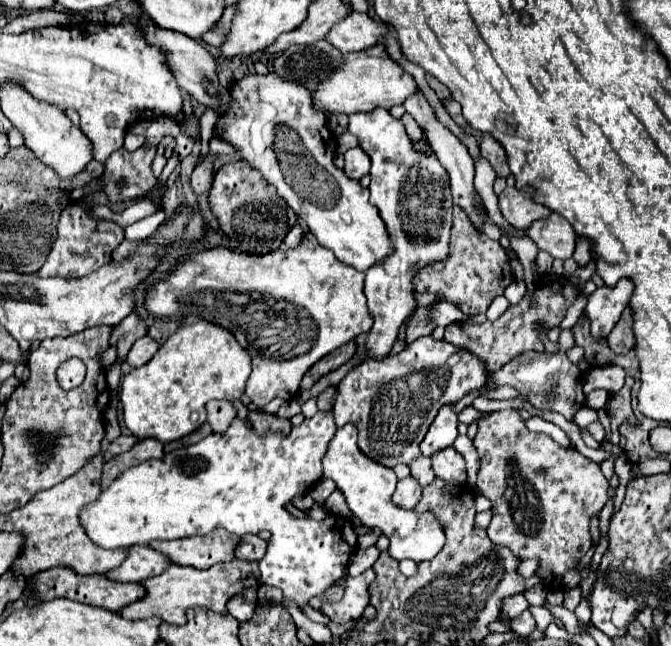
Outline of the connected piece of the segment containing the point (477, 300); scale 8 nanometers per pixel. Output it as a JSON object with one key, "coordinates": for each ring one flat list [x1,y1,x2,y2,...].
{"coordinates":[[453,206,449,243,449,261,437,262,421,268,415,279,418,293,441,293,445,301,455,303,465,315,485,313,489,303,505,291,509,281,509,259,499,241,491,241,480,234,459,206]]}

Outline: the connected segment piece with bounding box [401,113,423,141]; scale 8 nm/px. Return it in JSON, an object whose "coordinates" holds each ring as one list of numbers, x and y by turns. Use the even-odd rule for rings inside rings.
{"coordinates":[[403,115,403,119,401,119,403,123,405,123,405,129,407,129,407,135,413,139,413,141,421,141,423,139,423,131,421,131,421,127,415,123,415,119,411,117,411,115]]}

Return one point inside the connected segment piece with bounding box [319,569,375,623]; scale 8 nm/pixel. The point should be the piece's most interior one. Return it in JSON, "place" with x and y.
{"place":[355,599]}

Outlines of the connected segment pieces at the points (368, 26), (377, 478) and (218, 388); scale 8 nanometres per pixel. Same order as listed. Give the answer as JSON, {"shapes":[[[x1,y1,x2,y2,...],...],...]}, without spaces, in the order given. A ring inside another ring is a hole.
{"shapes":[[[349,13,349,17,333,25,329,35,325,35,325,41,329,41,341,53,351,53,373,47,387,31,389,25,381,23,379,19,371,19,367,13]],[[351,423,343,429,337,429,335,437,329,443,327,455,323,457,323,475,333,479,341,493,347,499,349,509,365,523,375,525,381,529,383,535,389,537,389,555,397,561,401,559,413,559,417,563,433,559,441,547,445,545,445,533,439,523,439,519,431,513,417,513,417,511,405,511,397,507,391,497,395,491,395,473,389,467,383,467,369,457,365,457,357,447,357,427]],[[195,319,191,323,179,325,179,329,159,347,159,351,153,355,149,363,145,363,139,369,133,369,129,375,121,381,121,403,123,403,123,417,129,431,139,439,159,439,161,443,177,441,193,431,197,431,205,419,205,403,211,399,227,399,227,401,241,401,249,403,249,397,245,395,245,383,251,373,251,359,247,349,243,349,235,335,211,321]]]}

